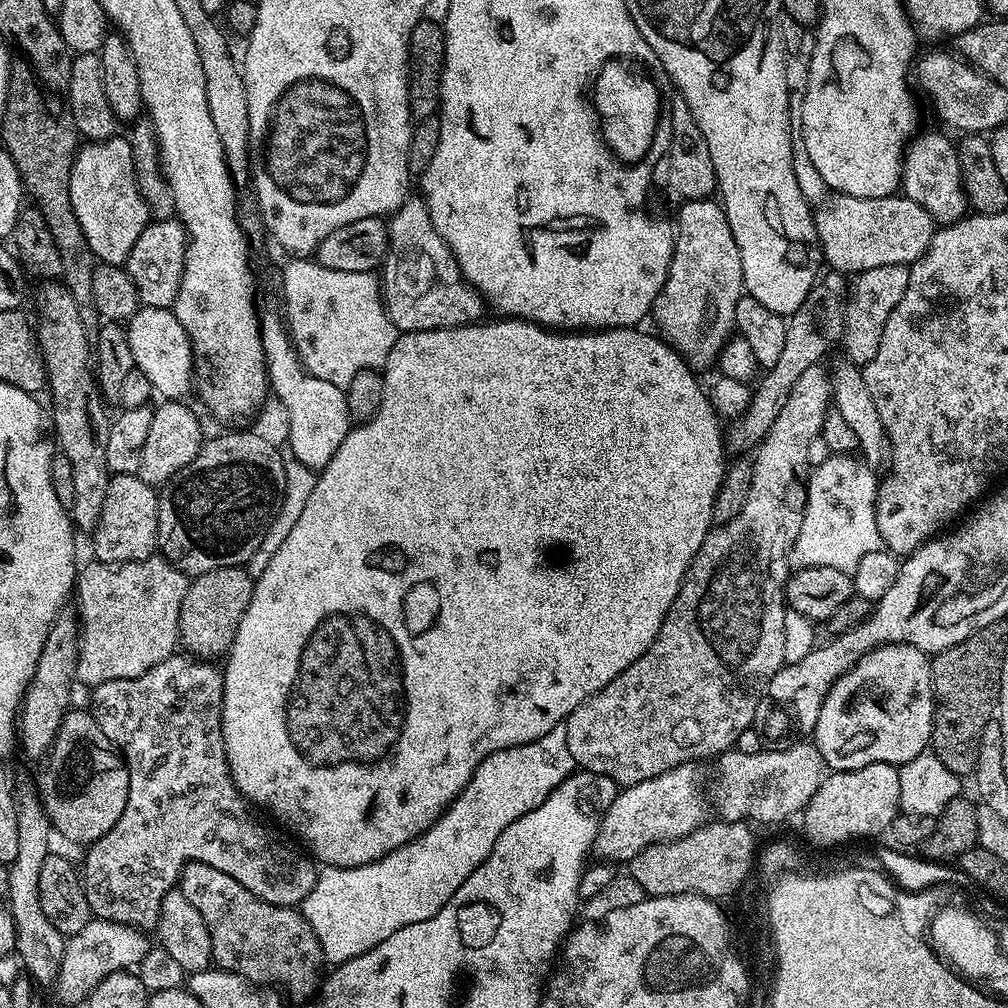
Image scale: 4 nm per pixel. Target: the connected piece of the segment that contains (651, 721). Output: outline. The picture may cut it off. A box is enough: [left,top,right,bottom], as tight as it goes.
[564,363,832,786]

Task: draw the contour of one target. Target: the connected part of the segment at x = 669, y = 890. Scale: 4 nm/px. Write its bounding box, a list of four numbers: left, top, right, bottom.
[630,818,758,898]

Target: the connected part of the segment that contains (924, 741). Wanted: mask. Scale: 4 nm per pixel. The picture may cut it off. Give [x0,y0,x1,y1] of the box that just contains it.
[814,644,933,772]

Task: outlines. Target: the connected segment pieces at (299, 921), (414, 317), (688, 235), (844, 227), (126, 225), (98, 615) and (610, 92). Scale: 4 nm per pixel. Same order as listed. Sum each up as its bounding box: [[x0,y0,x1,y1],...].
[[178,861,325,1002],[378,198,486,333],[650,198,745,370],[814,194,938,274],[70,134,149,265],[74,554,189,686],[592,61,662,165]]

